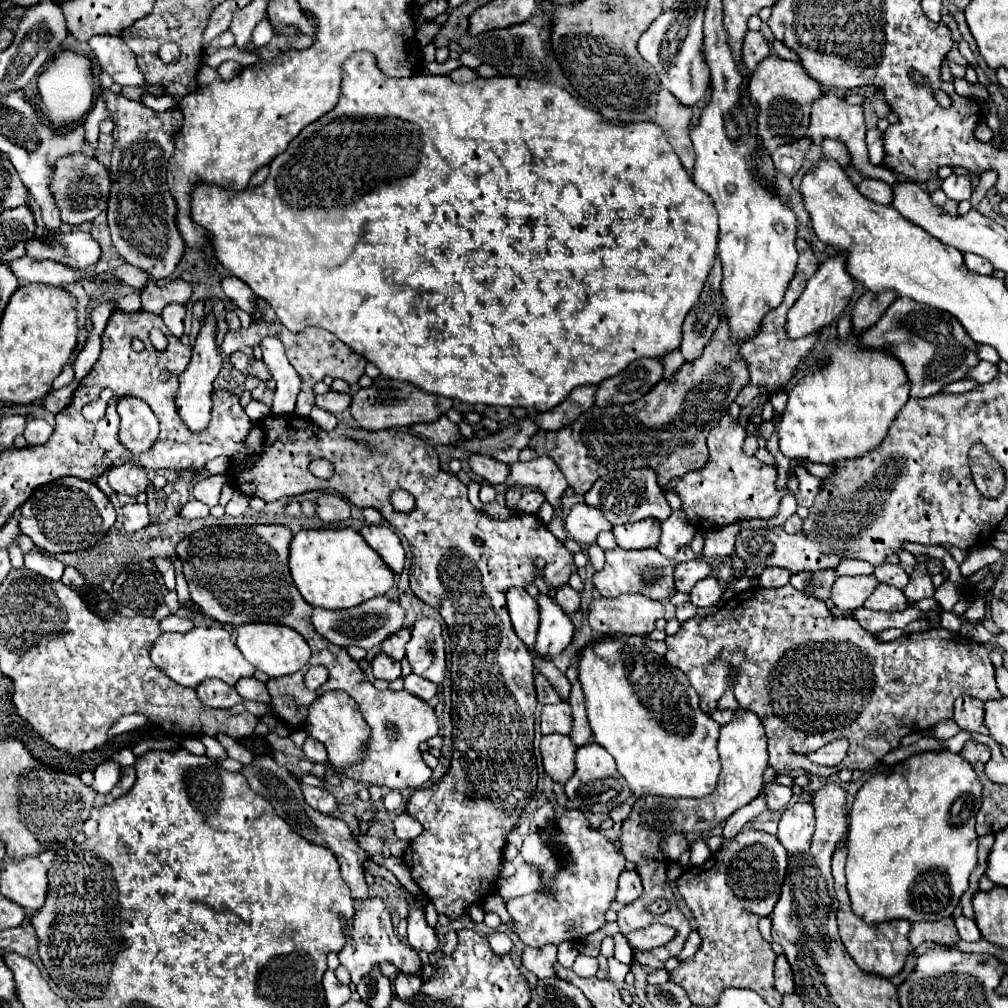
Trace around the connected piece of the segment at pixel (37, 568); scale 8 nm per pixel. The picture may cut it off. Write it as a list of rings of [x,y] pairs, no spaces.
[[[38,548],[30,550],[28,554],[24,554],[24,566],[28,570],[44,576],[44,578],[50,578],[50,580],[60,580],[62,572],[64,572],[64,564],[62,562],[58,562],[52,556],[46,556]]]

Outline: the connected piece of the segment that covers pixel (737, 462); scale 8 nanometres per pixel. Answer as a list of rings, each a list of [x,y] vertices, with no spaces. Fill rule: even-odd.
[[[720,420],[716,424],[716,428],[712,428],[712,432],[708,434],[708,450],[710,450],[710,460],[702,470],[696,472],[688,472],[686,476],[672,480],[672,484],[666,490],[676,490],[680,494],[682,500],[682,510],[686,514],[686,518],[692,522],[696,528],[702,530],[712,530],[712,528],[720,528],[726,526],[738,518],[772,518],[778,512],[778,504],[780,498],[788,492],[788,488],[784,492],[778,492],[774,488],[776,482],[776,468],[774,466],[766,466],[762,464],[756,456],[746,456],[742,446],[744,446],[744,438],[746,438],[746,430],[740,426],[738,420]]]

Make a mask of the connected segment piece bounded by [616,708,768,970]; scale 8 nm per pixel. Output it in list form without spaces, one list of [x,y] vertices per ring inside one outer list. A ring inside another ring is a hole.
[[[738,710],[734,720],[726,726],[720,728],[720,738],[718,738],[718,754],[720,754],[720,762],[722,762],[722,772],[718,778],[718,786],[712,794],[704,796],[704,798],[696,798],[696,800],[668,800],[664,796],[644,796],[644,800],[636,800],[632,804],[632,812],[630,816],[624,820],[622,830],[620,830],[620,840],[618,840],[618,852],[636,864],[636,872],[640,874],[644,892],[640,898],[636,898],[630,906],[624,906],[618,912],[618,926],[620,926],[620,934],[628,936],[640,928],[648,928],[652,924],[664,924],[676,930],[676,936],[658,946],[658,948],[650,948],[650,950],[634,950],[634,960],[642,966],[648,966],[652,970],[656,968],[664,968],[666,960],[672,956],[678,956],[684,948],[684,942],[690,934],[690,922],[688,918],[678,910],[676,906],[676,898],[672,894],[672,888],[668,886],[668,876],[666,870],[670,866],[668,856],[664,856],[664,852],[660,852],[660,840],[664,840],[664,836],[670,834],[688,834],[688,832],[708,832],[712,828],[716,828],[720,822],[724,822],[730,814],[734,814],[738,808],[746,806],[748,802],[752,802],[760,790],[762,790],[762,774],[768,768],[768,752],[766,752],[766,736],[764,736],[764,728],[760,724],[760,720],[754,716],[754,712],[750,710]],[[664,898],[670,902],[670,908],[656,916],[648,910],[648,906],[658,900]]]

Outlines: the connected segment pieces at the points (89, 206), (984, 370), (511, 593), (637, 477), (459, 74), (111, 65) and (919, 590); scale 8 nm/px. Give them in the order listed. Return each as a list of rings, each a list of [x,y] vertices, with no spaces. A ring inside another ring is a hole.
[[[82,152],[70,154],[56,162],[50,192],[60,208],[60,216],[64,222],[68,224],[92,222],[100,212],[106,210],[106,202],[110,194],[110,172],[100,160],[92,156],[84,156]]]
[[[978,362],[976,368],[970,368],[970,370],[968,370],[966,380],[972,380],[972,382],[976,382],[976,384],[986,384],[986,382],[990,382],[996,374],[998,374],[996,364],[990,364],[990,362]]]
[[[510,588],[506,592],[506,602],[508,602],[508,612],[518,638],[532,650],[532,644],[536,640],[536,630],[538,630],[536,600],[530,594],[526,594],[524,588]]]
[[[638,468],[638,470],[616,470],[608,476],[600,476],[596,484],[584,494],[586,504],[604,512],[610,524],[626,524],[636,522],[642,518],[658,518],[666,520],[672,514],[670,504],[664,498],[664,490],[656,482],[656,472],[652,468]]]
[[[460,66],[460,68],[452,70],[448,76],[450,76],[454,82],[472,82],[474,78],[478,78],[478,74],[476,74],[474,70],[466,68],[466,66]]]
[[[94,36],[88,40],[100,68],[112,76],[113,82],[121,86],[148,88],[150,94],[164,94],[162,86],[144,84],[144,76],[140,74],[134,54],[124,44],[122,36]]]
[[[916,564],[914,572],[910,576],[910,584],[904,588],[904,594],[910,602],[922,600],[922,598],[932,598],[934,596],[934,584],[932,576],[928,576],[926,564]]]

